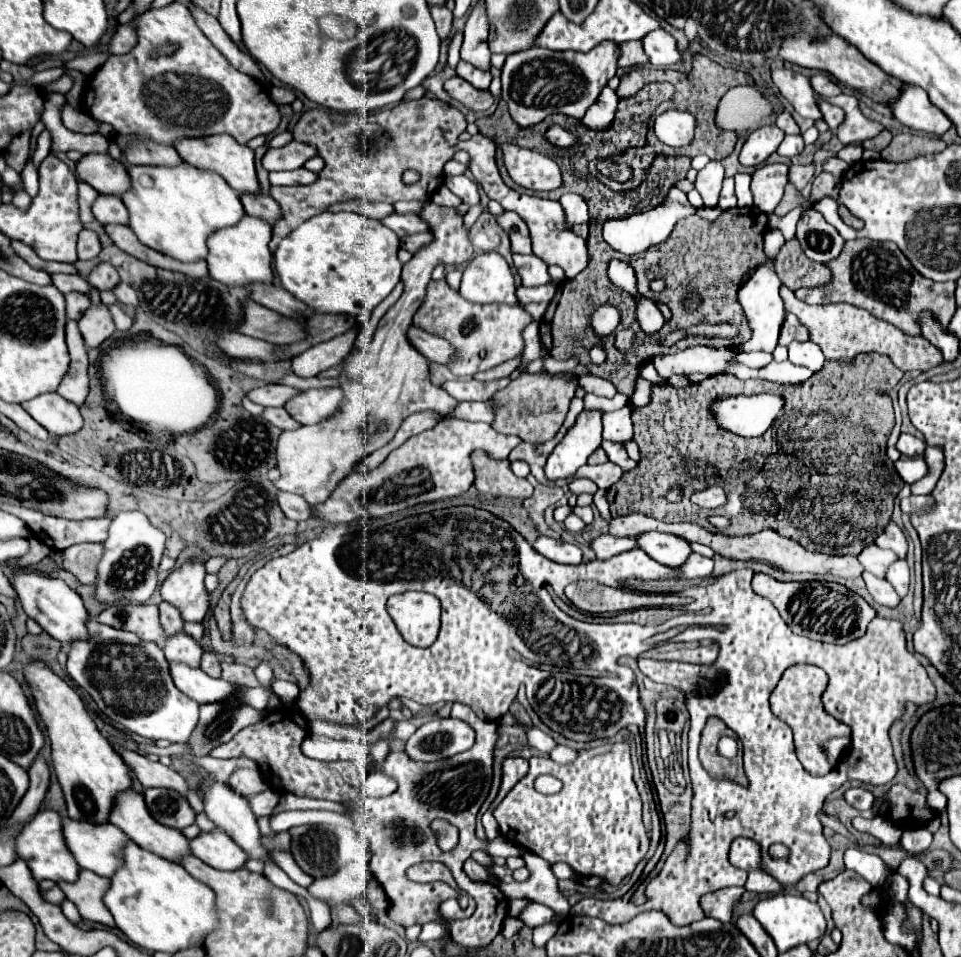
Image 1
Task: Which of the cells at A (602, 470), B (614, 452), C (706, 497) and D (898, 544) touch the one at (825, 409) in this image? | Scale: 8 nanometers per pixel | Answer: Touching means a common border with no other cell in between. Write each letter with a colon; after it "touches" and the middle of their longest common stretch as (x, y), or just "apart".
A: touches (616, 482)
B: touches (631, 469)
C: touches (705, 489)
D: touches (883, 531)

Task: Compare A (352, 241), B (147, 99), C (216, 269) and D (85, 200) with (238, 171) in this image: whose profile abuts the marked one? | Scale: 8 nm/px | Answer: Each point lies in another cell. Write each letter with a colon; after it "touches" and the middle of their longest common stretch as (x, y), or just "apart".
A: apart
B: touches (211, 136)
C: apart
D: apart

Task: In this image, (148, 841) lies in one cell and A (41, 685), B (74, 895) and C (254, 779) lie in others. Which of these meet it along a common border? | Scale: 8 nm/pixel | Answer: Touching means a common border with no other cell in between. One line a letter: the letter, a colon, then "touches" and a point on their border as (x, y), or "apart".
A: touches (114, 800)
B: apart
C: apart

